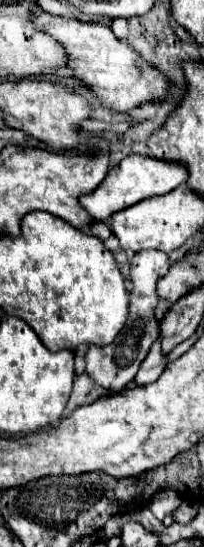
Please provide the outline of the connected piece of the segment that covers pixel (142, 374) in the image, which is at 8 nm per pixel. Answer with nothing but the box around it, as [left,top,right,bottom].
[134,340,166,386]

